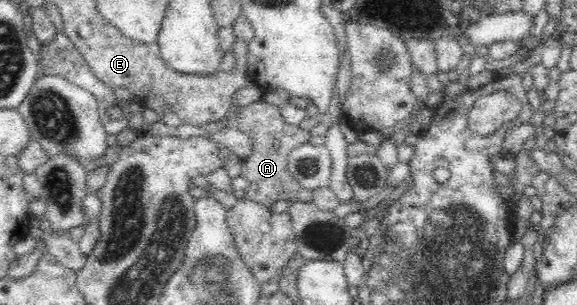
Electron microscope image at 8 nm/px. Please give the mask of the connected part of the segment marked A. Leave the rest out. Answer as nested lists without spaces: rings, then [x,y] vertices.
[[[264,98],[259,100],[259,102],[253,102],[247,107],[242,108],[241,112],[239,112],[239,118],[235,120],[233,127],[236,130],[243,132],[243,135],[249,136],[251,143],[253,143],[253,152],[251,152],[251,155],[247,156],[247,158],[243,159],[241,162],[240,176],[247,178],[247,182],[249,182],[249,187],[244,190],[245,198],[268,207],[271,207],[271,204],[277,202],[277,200],[311,202],[311,191],[303,189],[288,172],[289,154],[291,154],[295,148],[299,148],[299,146],[313,141],[309,131],[303,130],[299,125],[289,125],[288,123],[285,123],[285,120],[281,115],[281,108],[267,102]]]

